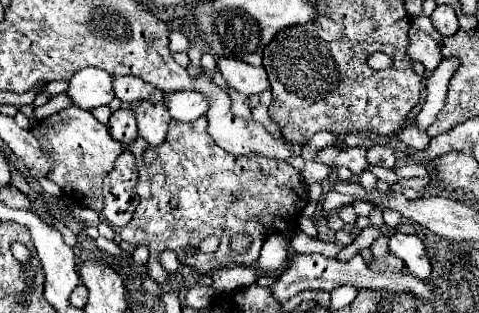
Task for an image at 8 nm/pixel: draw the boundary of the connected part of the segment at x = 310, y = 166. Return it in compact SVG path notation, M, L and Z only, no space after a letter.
M305 162L305 166L301 171L302 179L305 185L319 183L326 179L332 172L332 169L324 164L317 162Z

